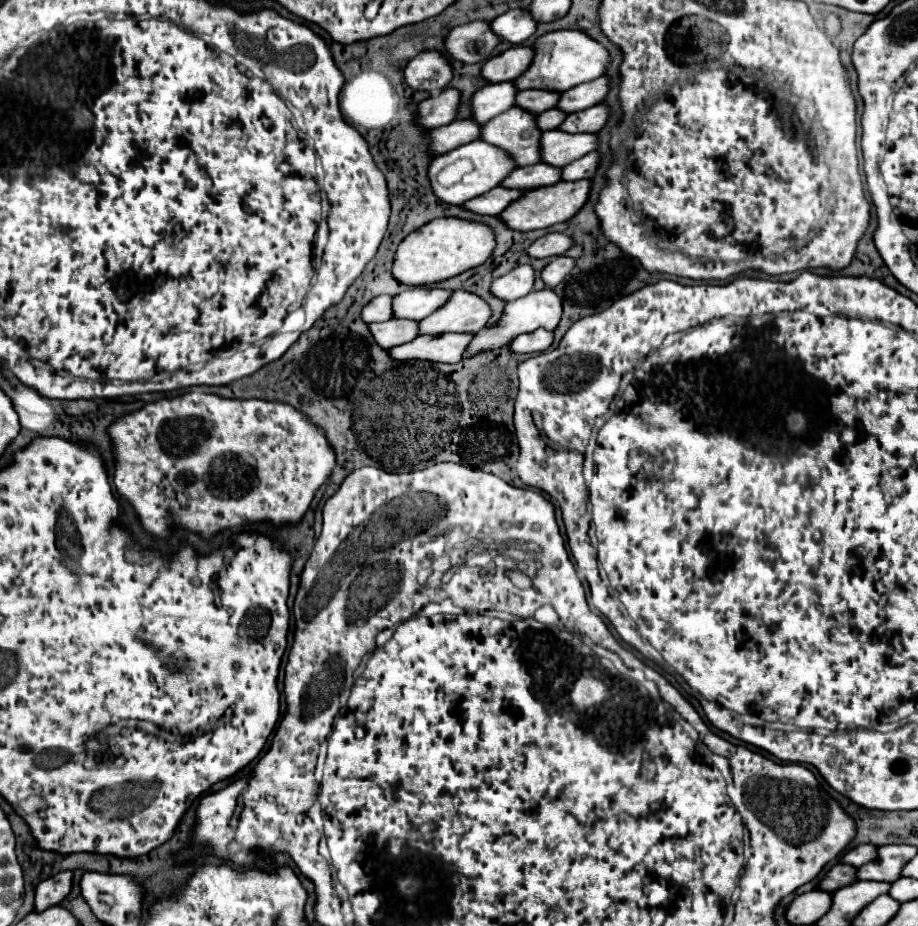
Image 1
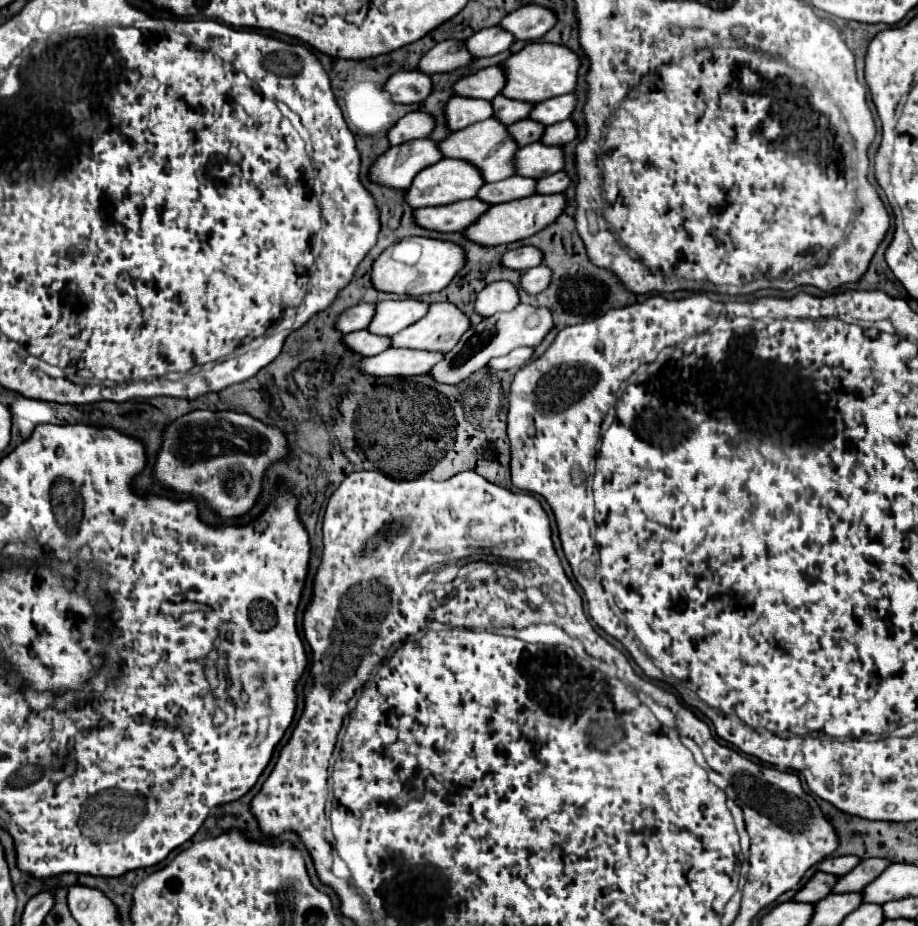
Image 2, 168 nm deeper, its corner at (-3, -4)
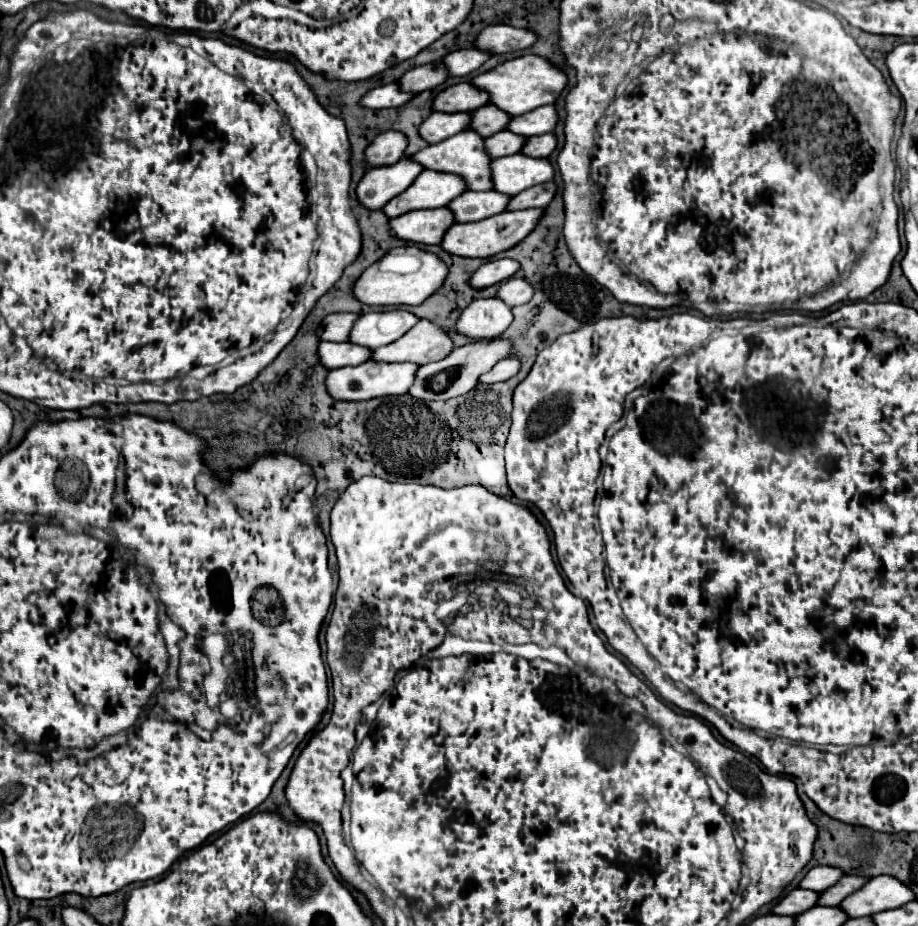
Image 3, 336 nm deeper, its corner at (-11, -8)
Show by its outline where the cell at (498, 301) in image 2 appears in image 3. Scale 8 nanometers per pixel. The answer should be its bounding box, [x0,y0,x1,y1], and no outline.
[455,298,513,340]

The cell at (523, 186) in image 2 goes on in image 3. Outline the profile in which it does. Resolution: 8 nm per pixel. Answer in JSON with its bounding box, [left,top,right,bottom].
[447,190,509,222]

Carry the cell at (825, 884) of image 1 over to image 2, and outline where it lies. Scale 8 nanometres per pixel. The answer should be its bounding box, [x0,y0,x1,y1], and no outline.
[793,872,839,904]

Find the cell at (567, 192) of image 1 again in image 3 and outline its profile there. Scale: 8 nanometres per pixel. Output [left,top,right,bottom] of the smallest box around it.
[441,208,543,258]

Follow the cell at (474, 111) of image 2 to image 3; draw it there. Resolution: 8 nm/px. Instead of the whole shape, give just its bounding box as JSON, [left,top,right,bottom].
[419,112,469,144]

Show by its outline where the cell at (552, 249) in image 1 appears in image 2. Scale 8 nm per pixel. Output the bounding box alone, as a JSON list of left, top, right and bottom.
[501,246,543,270]

